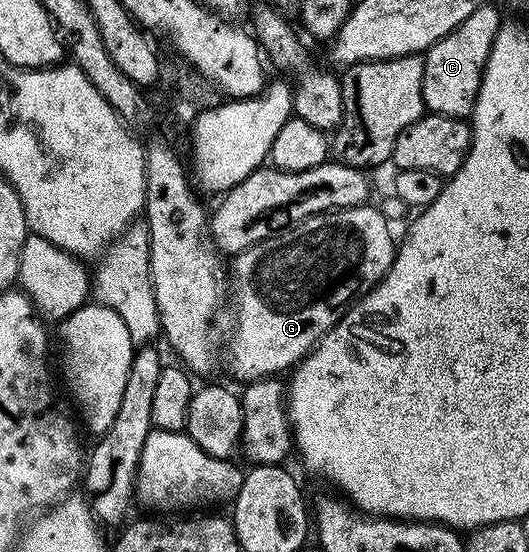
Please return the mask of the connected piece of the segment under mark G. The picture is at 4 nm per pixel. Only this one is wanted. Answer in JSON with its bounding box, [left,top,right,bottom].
[228,203,397,383]

